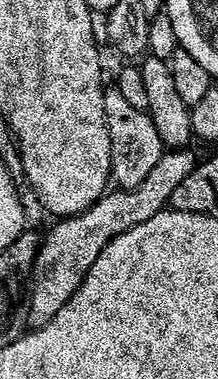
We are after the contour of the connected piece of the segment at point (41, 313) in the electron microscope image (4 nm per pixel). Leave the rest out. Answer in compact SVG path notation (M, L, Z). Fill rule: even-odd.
M179 149L166 152L165 156L159 159L159 167L147 175L147 180L139 187L128 191L109 191L104 197L83 211L78 217L66 217L56 222L57 226L48 234L44 234L41 249L35 259L33 268L33 280L31 282L31 296L29 298L29 325L34 330L39 330L83 287L83 279L87 279L87 271L95 267L99 255L119 235L147 223L147 219L155 219L155 215L166 212L170 208L175 191L179 183L187 179L197 170L199 157L189 149Z

